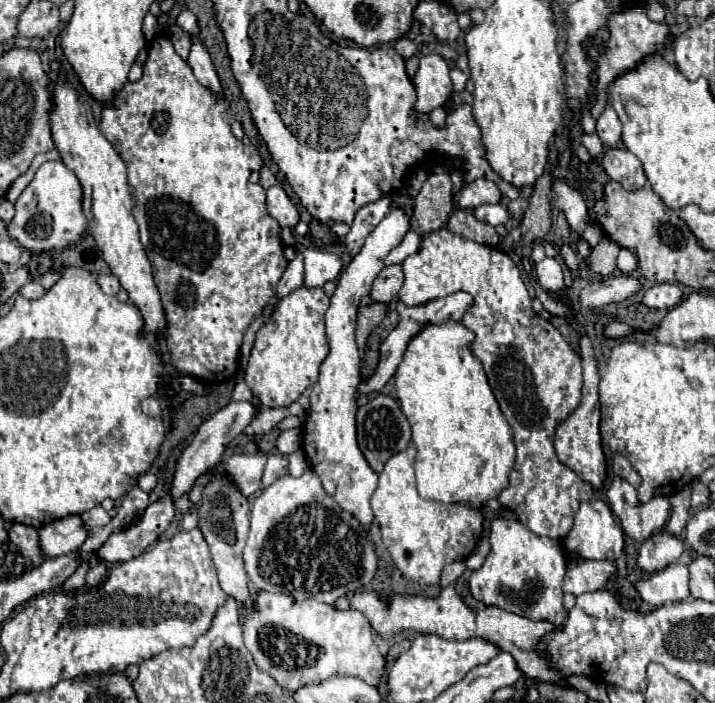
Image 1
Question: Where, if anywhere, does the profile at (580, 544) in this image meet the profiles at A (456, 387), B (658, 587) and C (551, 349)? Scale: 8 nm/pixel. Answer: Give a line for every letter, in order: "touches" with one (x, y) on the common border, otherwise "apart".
A: apart
B: apart
C: touches (575, 513)

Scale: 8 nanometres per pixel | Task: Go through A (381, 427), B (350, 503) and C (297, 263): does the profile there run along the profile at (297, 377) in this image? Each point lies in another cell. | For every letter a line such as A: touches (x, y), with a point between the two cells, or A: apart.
A: apart
B: touches (327, 344)
C: touches (289, 293)

